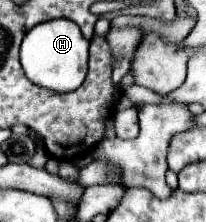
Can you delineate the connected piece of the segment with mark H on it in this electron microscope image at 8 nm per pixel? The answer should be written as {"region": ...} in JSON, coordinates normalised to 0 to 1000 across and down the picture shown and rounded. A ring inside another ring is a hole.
{"region":[[[272,81],[214,108],[165,117],[107,180],[97,279],[146,369],[175,387],[262,405],[262,414],[350,414],[369,405],[427,324],[427,207],[388,126],[350,90]]]}

